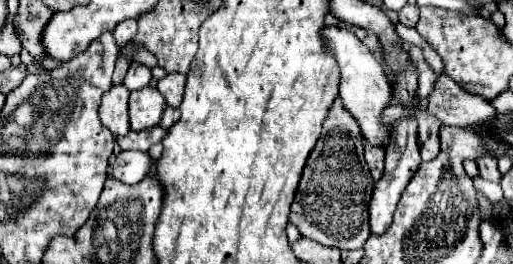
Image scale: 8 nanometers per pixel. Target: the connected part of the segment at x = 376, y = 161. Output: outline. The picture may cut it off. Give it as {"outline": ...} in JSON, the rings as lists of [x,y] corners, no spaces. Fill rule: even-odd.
{"outline":[[[363,141],[363,149],[365,149],[365,161],[369,165],[371,177],[377,181],[383,173],[383,157],[385,157],[385,149],[381,149],[381,145],[369,145],[369,141]]]}

